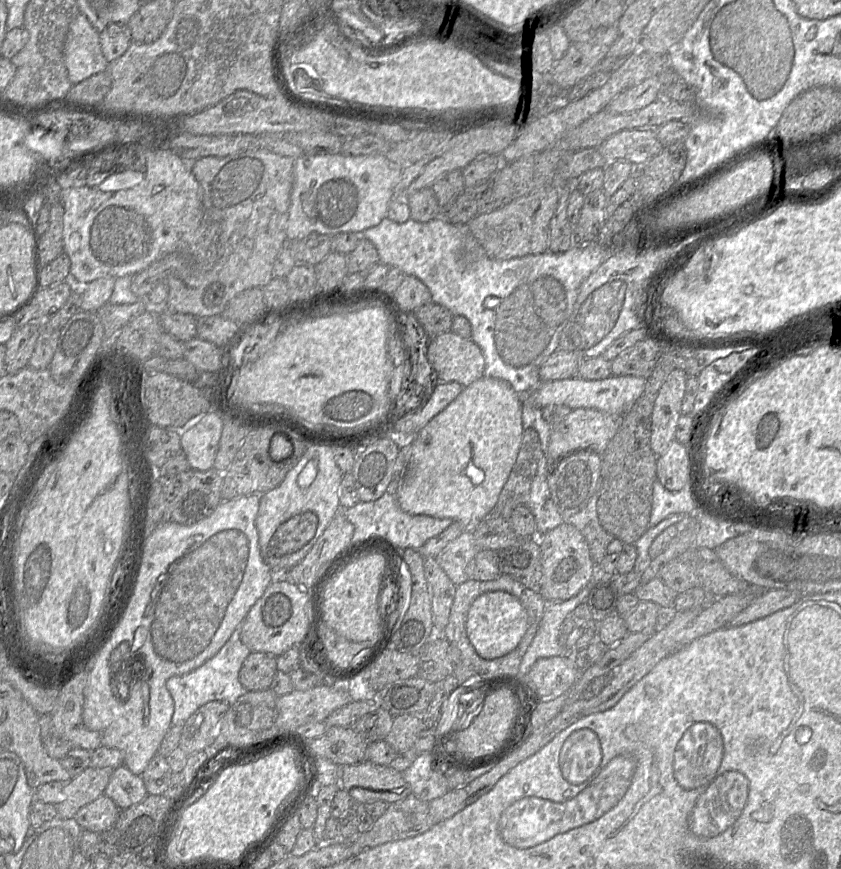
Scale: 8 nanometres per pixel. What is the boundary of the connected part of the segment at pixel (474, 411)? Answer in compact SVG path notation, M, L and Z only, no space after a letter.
M484 376L464 387L456 399L411 437L411 458L395 493L400 508L412 515L451 518L463 523L466 529L472 529L488 517L494 511L521 447L522 413L522 396L506 381Z

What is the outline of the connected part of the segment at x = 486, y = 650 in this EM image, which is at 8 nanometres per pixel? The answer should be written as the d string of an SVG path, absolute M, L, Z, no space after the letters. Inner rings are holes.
M491 591L478 596L468 611L467 635L477 653L484 659L496 659L513 651L528 628L528 616L521 601L505 591Z

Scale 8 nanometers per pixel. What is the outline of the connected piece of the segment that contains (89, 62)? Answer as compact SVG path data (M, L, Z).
M80 12L70 23L63 54L68 78L73 85L107 70L109 62L102 53L99 34Z

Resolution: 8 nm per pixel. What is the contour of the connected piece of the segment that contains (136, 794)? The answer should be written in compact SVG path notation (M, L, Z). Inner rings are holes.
M121 765L111 770L104 795L124 810L143 801L148 793L141 775L135 775L125 765Z

